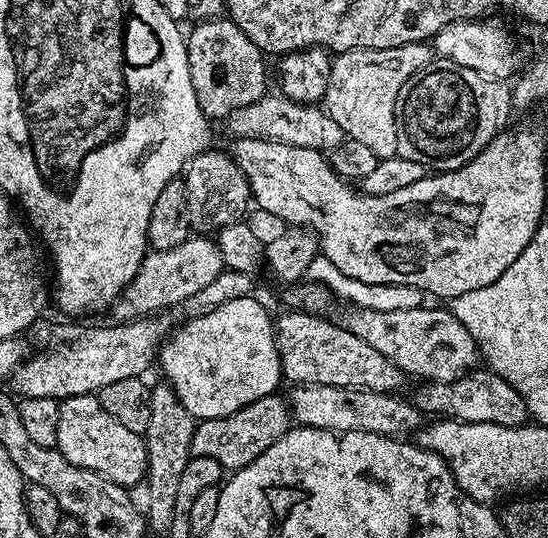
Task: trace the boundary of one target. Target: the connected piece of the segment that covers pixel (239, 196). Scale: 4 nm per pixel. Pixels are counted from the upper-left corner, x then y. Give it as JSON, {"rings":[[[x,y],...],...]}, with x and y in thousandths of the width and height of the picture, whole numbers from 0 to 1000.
{"rings":[[[369,283],[345,299],[336,333],[347,355],[350,401],[369,424],[405,424],[425,418],[451,392],[449,377],[460,372],[460,342],[432,296],[412,283]]]}

